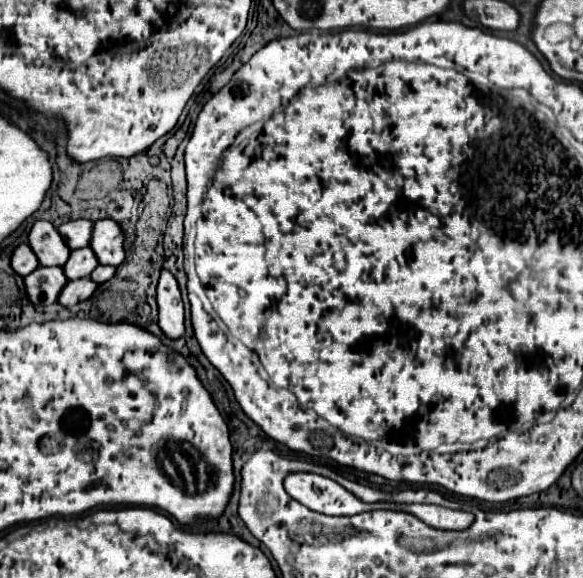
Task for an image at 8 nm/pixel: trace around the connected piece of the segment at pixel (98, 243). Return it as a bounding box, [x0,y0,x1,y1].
[90,219,124,267]

